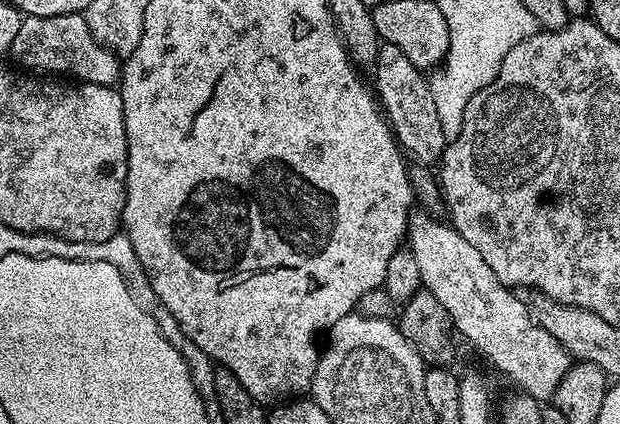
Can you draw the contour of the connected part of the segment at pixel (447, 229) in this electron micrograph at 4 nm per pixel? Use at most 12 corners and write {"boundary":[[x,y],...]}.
{"boundary":[[411,212],[422,289],[535,402],[570,352],[445,220]]}

